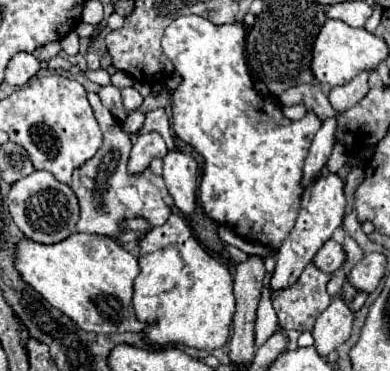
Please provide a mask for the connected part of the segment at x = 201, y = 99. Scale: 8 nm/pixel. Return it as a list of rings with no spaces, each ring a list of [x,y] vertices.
[[[178,16],[166,28],[162,50],[182,76],[182,84],[172,100],[172,130],[204,158],[198,194],[204,212],[248,242],[278,248],[294,228],[302,198],[302,164],[308,154],[308,144],[322,122],[314,114],[306,114],[300,122],[292,122],[282,116],[272,96],[262,96],[254,90],[244,58],[244,36],[242,24],[216,26],[200,16]]]

